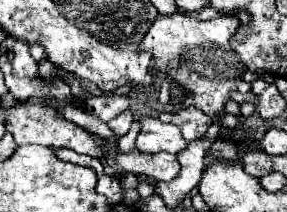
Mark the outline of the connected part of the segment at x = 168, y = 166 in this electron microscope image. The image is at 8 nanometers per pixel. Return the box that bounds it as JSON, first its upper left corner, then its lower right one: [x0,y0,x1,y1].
[118,149,180,181]

